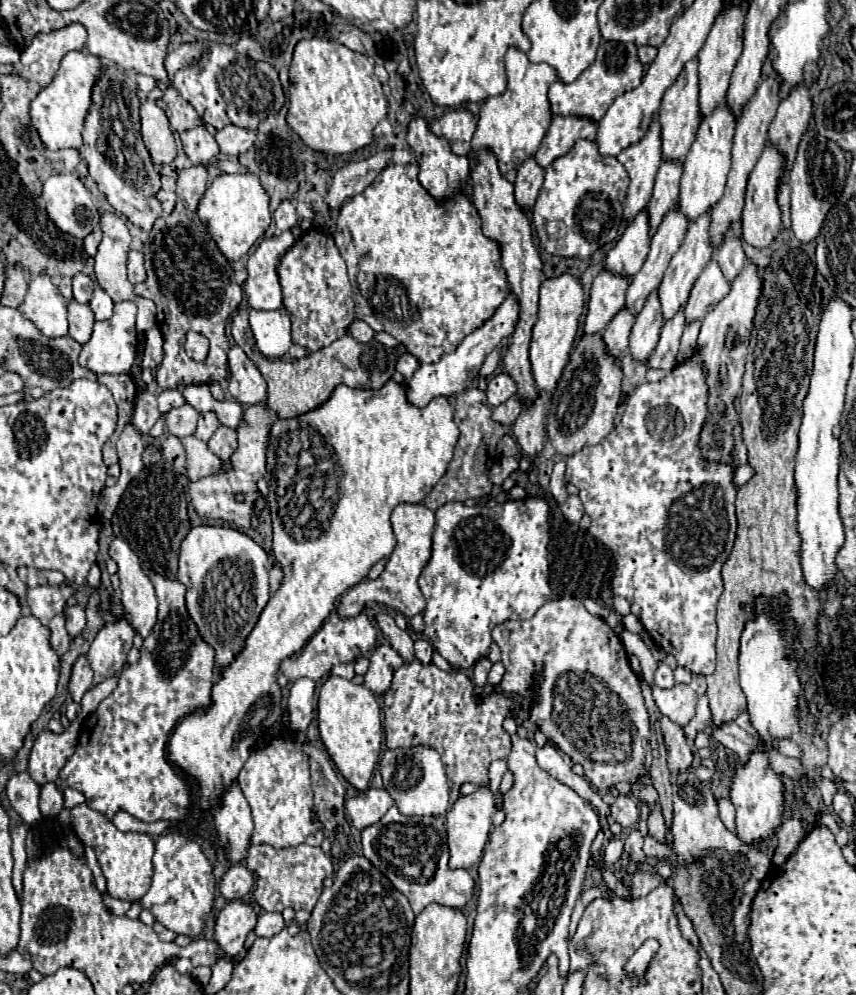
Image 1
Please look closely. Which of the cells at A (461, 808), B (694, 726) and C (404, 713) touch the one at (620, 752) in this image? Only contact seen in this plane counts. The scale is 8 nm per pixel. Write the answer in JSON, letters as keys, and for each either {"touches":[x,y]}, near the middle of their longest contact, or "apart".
{"A":"apart","B":"apart","C":{"touches":[505,693]}}

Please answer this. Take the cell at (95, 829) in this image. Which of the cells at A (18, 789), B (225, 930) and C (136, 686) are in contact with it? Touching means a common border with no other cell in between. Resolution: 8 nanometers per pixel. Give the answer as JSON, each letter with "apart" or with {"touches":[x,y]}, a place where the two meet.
{"A":"apart","B":"apart","C":{"touches":[98,811]}}

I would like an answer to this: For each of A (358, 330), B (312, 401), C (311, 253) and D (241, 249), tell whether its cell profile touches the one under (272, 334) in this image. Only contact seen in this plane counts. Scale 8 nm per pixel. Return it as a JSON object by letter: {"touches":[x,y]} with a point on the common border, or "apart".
{"A":"apart","B":{"touches":[255,343]},"C":{"touches":[290,321]},"D":"apart"}

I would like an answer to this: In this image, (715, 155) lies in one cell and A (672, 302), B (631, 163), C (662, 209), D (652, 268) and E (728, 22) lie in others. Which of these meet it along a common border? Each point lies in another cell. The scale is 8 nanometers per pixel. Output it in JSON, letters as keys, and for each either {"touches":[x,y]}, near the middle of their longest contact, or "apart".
{"A":{"touches":[699,217]},"B":"apart","C":{"touches":[679,184]},"D":{"touches":[683,214]},"E":{"touches":[713,111]}}

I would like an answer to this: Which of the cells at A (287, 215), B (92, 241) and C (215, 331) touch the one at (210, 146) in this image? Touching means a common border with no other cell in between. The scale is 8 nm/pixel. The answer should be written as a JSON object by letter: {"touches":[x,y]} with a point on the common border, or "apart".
{"A":"apart","B":"apart","C":{"touches":[199,163]}}

